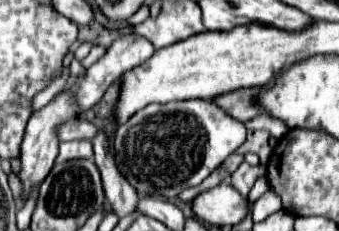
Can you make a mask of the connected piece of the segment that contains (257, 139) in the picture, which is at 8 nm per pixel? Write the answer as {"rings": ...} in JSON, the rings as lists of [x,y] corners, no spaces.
{"rings":[[[248,131],[246,135],[246,143],[243,143],[241,149],[238,149],[238,153],[247,154],[254,153],[258,155],[260,163],[267,165],[272,156],[273,149],[269,145],[270,133],[268,131]]]}

